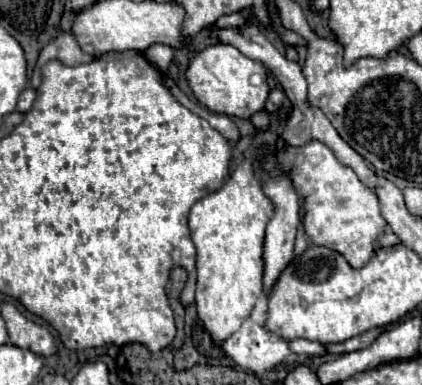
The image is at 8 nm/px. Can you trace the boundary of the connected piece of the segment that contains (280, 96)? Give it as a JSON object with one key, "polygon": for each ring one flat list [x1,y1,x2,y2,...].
{"polygon":[[274,88,272,92,270,92,270,96,268,96,268,102,266,102,266,110,268,112,278,112,282,106,284,106,284,100,286,100,286,96,284,96,284,92,282,92,282,88]]}

